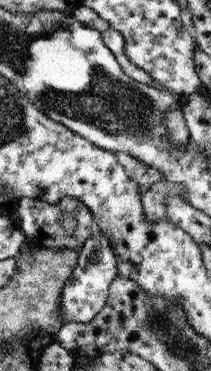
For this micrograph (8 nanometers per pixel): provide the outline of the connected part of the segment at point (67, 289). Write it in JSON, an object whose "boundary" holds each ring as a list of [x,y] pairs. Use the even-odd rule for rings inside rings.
{"boundary":[[[99,231],[97,236],[91,236],[78,250],[78,265],[74,273],[71,273],[71,280],[63,287],[61,307],[59,316],[66,323],[87,323],[94,320],[94,317],[106,307],[107,297],[110,297],[111,281],[118,276],[118,257],[115,256],[115,249],[111,246],[111,240]]]}

